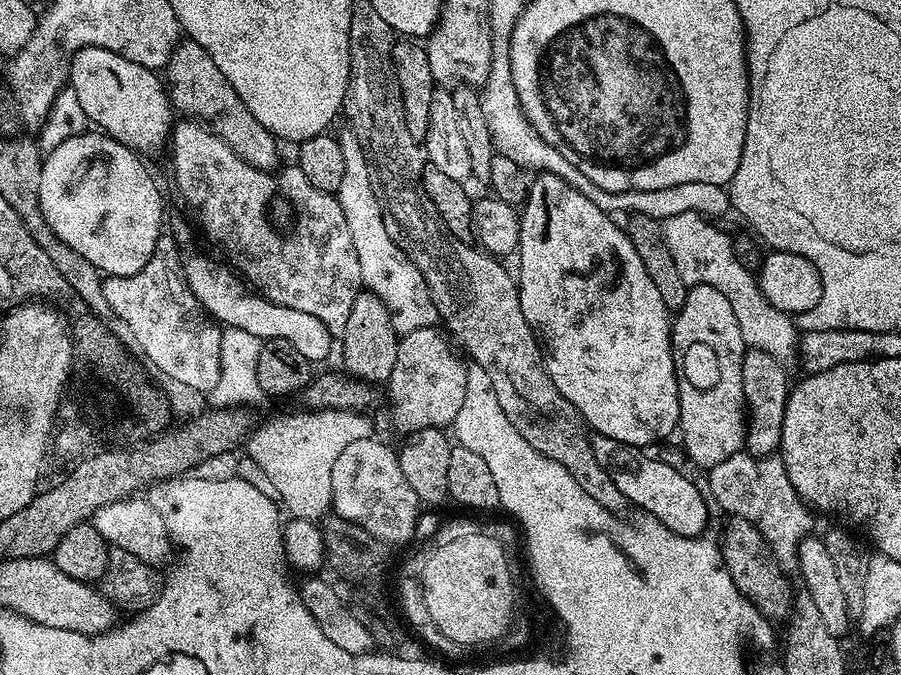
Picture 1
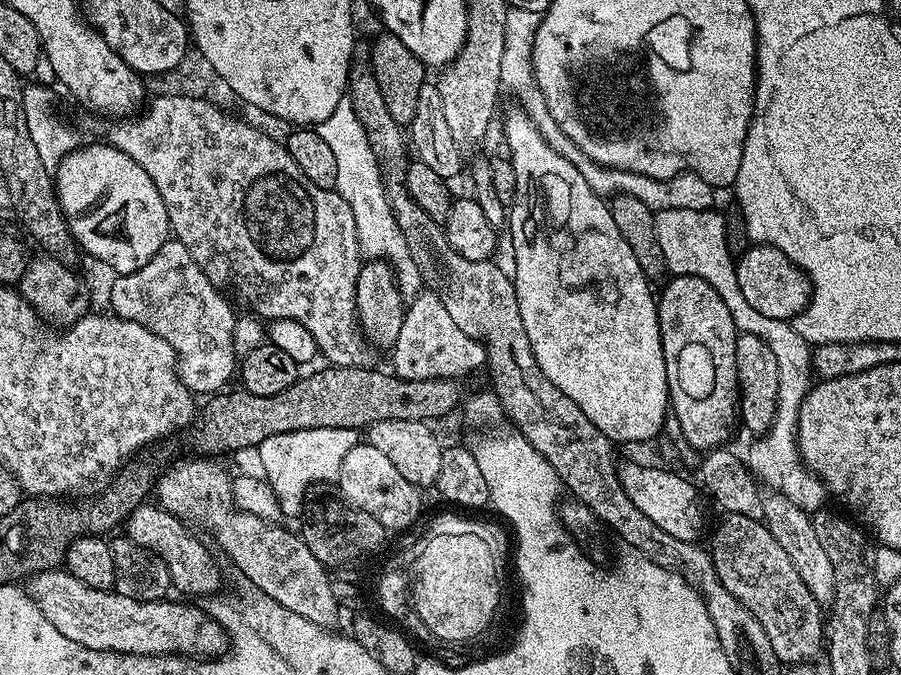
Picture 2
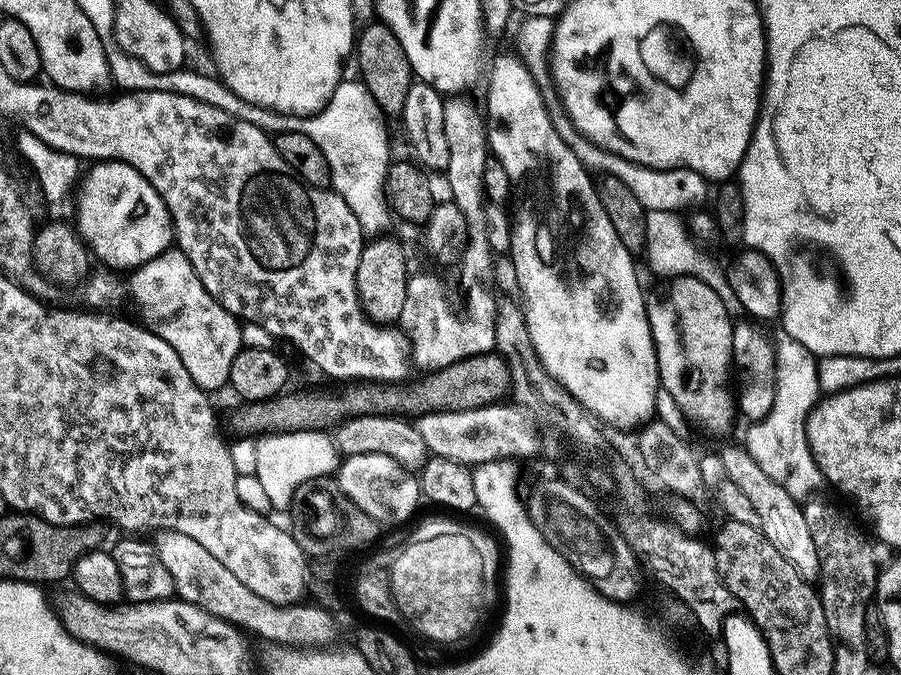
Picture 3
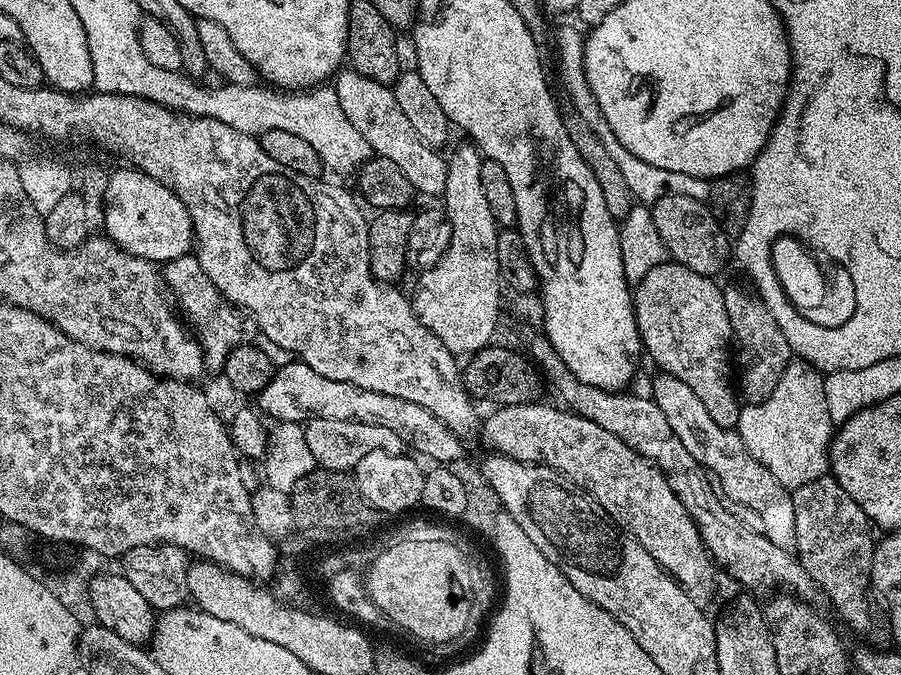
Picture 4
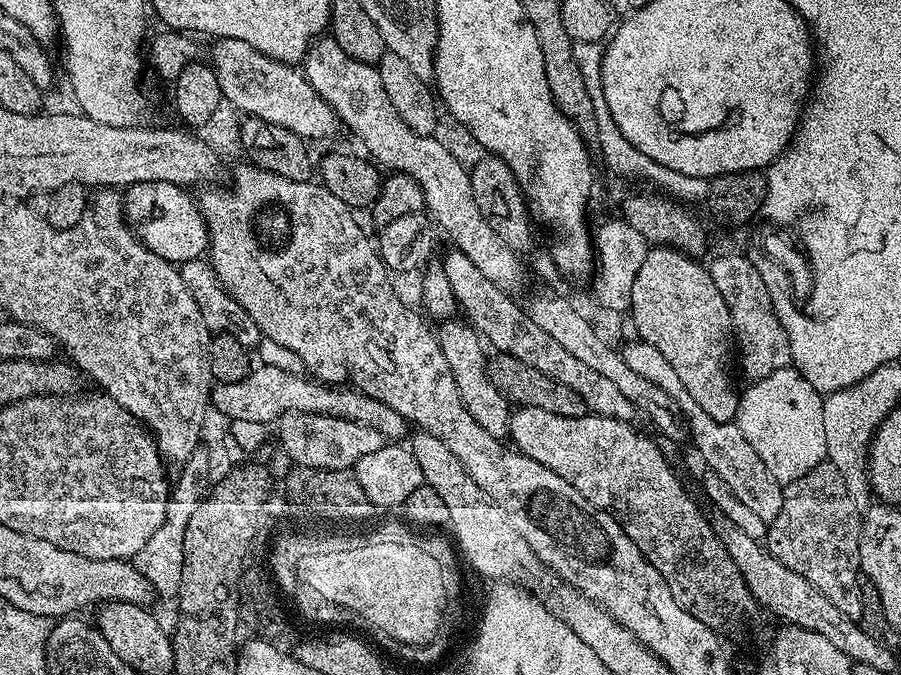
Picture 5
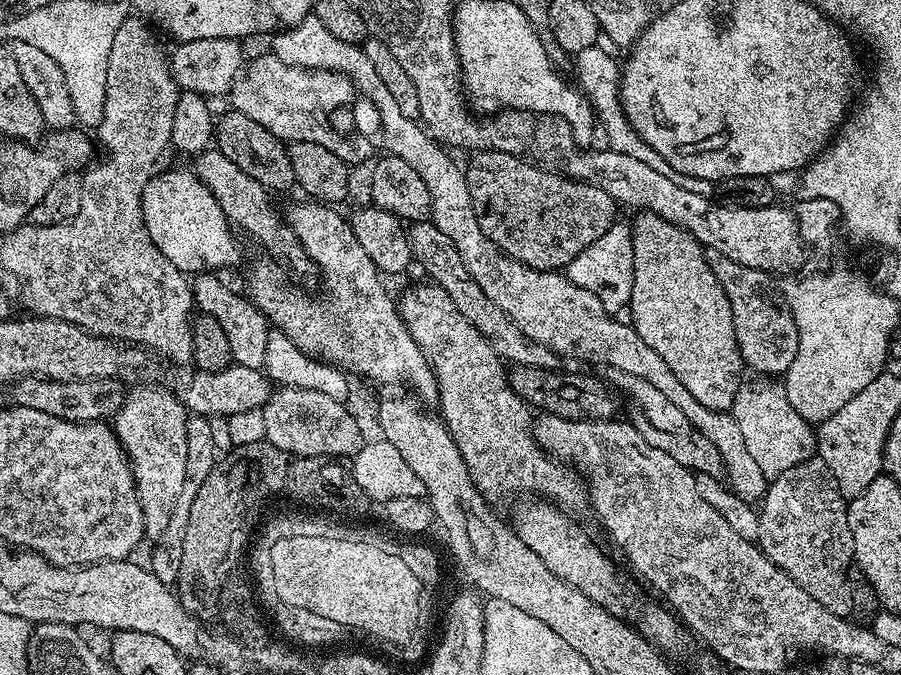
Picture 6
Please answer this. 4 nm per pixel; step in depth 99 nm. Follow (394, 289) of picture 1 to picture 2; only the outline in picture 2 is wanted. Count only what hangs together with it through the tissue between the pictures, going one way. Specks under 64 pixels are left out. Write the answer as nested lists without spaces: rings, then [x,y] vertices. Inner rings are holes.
[[[351,99],[338,102],[334,114],[326,118],[318,126],[320,137],[328,143],[334,154],[334,162],[338,166],[338,182],[335,191],[350,206],[350,214],[354,214],[354,230],[358,230],[358,246],[368,260],[382,260],[391,264],[396,271],[396,281],[405,301],[411,302],[425,287],[418,266],[414,266],[414,258],[410,258],[410,246],[406,246],[406,238],[402,230],[398,230],[398,222],[394,218],[394,210],[388,201],[388,192],[384,189],[384,179],[380,173],[380,161],[370,146],[370,138],[354,110]]]

